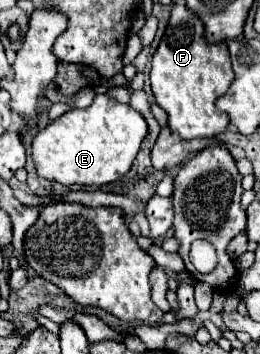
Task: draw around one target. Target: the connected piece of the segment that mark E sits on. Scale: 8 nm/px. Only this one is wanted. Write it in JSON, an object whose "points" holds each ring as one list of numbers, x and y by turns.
{"points":[[96,94,88,108,70,110,36,134,32,142,32,160,38,174,46,180,100,188,120,180,132,168,146,132,148,126,140,112,106,94]]}

